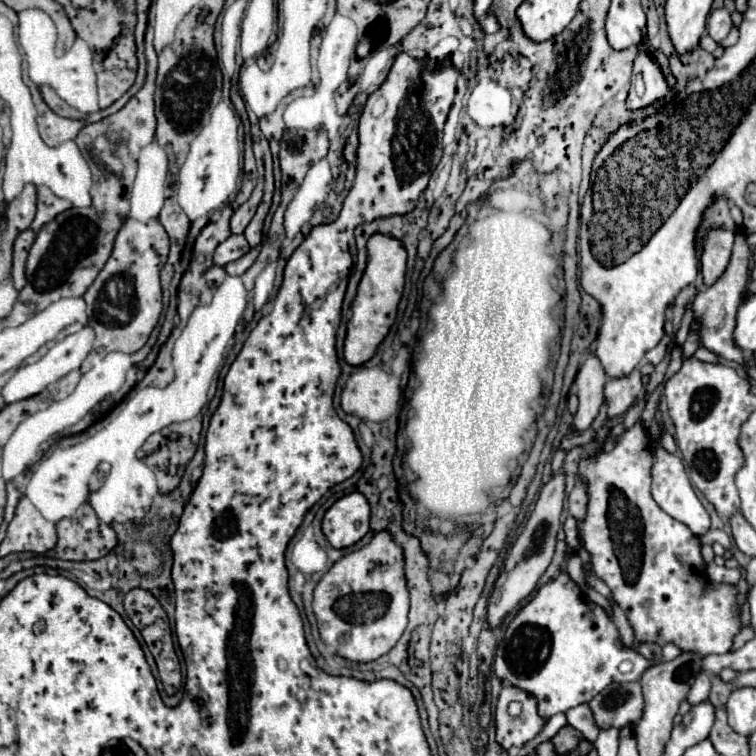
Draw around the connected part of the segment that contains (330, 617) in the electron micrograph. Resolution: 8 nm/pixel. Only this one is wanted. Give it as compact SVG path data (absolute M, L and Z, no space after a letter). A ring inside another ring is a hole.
M388 531L376 533L368 545L336 561L314 589L314 615L322 641L358 663L374 661L398 643L408 625L408 603L404 551Z

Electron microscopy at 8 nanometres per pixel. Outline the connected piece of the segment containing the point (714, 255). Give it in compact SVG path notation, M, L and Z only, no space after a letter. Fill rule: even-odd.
M726 229L710 231L710 235L704 243L702 259L700 259L702 277L704 277L706 287L716 283L724 275L724 271L730 263L732 245L734 245L734 233L732 231L726 231Z

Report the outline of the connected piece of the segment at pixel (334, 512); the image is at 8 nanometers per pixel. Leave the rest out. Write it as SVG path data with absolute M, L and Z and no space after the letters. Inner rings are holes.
M362 493L338 499L322 519L322 531L334 549L344 549L368 533L370 507Z

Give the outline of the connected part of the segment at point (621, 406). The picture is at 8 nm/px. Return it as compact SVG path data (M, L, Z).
M634 369L630 375L620 379L610 379L606 383L606 403L608 403L608 419L620 417L628 411L628 407L636 401L636 397L642 393L642 373Z

